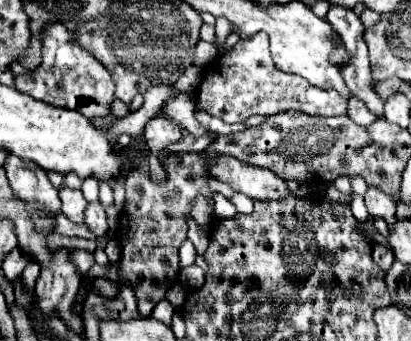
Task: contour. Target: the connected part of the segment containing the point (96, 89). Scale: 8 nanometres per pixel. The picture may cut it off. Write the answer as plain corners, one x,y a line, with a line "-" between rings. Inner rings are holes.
62,24
46,28
42,36
40,68
30,76
16,76
16,90
52,106
76,110
90,120
110,116
110,102
114,98
114,84
108,70
86,50
76,46
72,34

